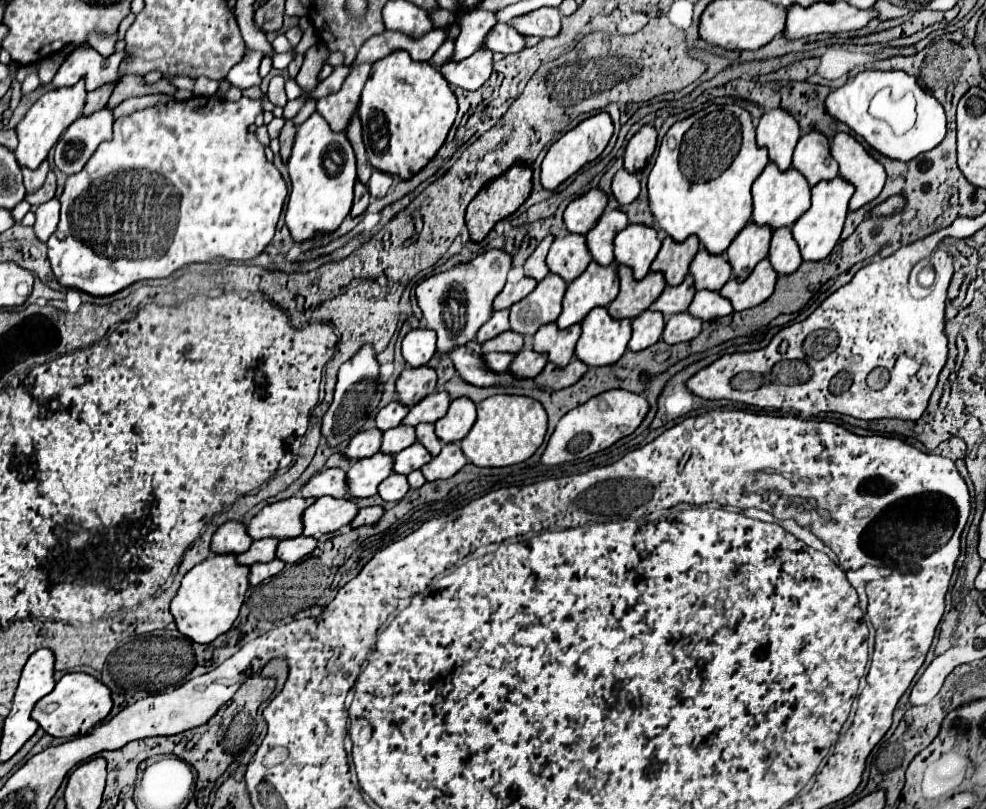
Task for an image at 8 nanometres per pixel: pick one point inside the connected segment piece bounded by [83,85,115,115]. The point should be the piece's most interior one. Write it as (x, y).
(96, 99)

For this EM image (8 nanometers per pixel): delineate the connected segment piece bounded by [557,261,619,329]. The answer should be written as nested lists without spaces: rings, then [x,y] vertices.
[[[591,261],[587,269],[567,285],[567,293],[563,297],[563,311],[557,319],[561,329],[571,327],[585,319],[585,315],[597,305],[609,305],[619,293],[619,277],[617,277],[617,263],[613,261],[607,267],[595,265]]]

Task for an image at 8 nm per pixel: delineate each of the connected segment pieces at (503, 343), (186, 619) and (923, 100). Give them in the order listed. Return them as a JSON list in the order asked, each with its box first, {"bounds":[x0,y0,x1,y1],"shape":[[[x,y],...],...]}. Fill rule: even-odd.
[{"bounds":[483,333,523,353],"shape":[[[499,333],[499,337],[493,337],[493,341],[485,341],[483,343],[483,353],[491,353],[491,351],[509,351],[509,353],[519,353],[523,347],[523,337],[519,337],[519,333]]]},{"bounds":[171,553,251,643],"shape":[[[215,553],[195,565],[191,571],[187,571],[175,599],[171,601],[171,613],[175,617],[177,629],[197,643],[211,643],[215,637],[227,633],[235,623],[245,593],[249,589],[249,571],[251,569],[247,565],[239,565],[235,553]]]},{"bounds":[827,71,947,161],"shape":[[[863,71],[855,79],[849,79],[827,97],[827,111],[847,123],[859,137],[863,137],[875,151],[899,159],[911,161],[913,157],[937,147],[947,133],[947,121],[943,105],[929,93],[925,93],[917,79],[905,71]],[[883,95],[883,103],[873,105],[875,97]]]}]

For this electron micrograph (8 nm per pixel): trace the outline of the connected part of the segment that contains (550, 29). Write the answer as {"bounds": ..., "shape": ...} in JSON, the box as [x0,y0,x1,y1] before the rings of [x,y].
{"bounds":[511,7,561,37],"shape":[[[539,7],[535,11],[517,15],[511,19],[511,25],[521,35],[535,35],[535,37],[553,37],[561,29],[561,15],[555,7]]]}

